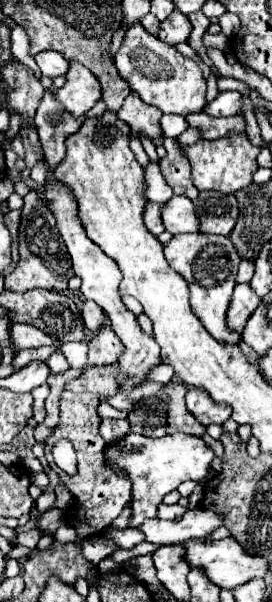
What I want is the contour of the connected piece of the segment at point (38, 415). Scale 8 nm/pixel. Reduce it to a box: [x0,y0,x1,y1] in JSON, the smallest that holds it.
[32,385,48,423]

